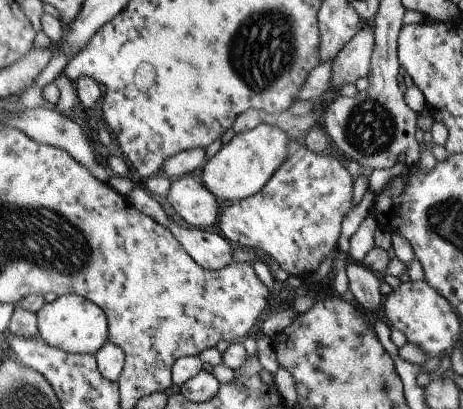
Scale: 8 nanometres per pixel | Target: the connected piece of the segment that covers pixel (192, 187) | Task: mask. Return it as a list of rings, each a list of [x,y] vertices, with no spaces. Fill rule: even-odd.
[[[186,174],[172,181],[164,199],[194,227],[205,228],[217,221],[216,196],[194,175]]]

